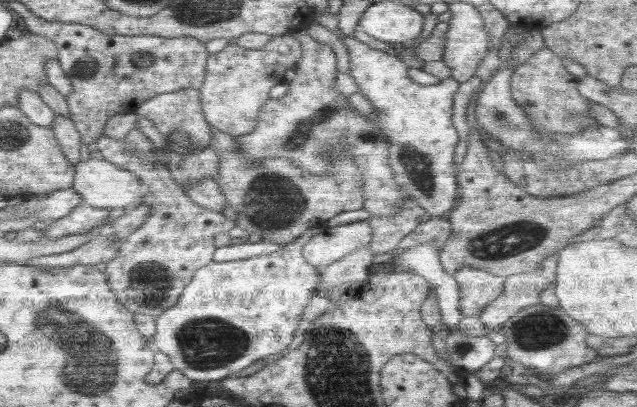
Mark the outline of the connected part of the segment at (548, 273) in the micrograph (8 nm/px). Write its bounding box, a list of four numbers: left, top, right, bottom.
[478,253,558,331]

